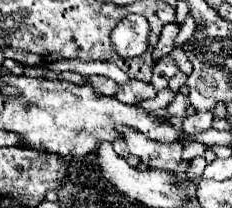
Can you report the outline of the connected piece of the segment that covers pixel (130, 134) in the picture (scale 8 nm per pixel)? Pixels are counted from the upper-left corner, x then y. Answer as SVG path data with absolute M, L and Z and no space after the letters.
M117 126L121 138L127 142L129 152L137 156L145 166L149 168L163 168L175 174L185 174L189 170L189 164L181 164L181 142L173 144L161 144L155 140L149 140L139 130Z

